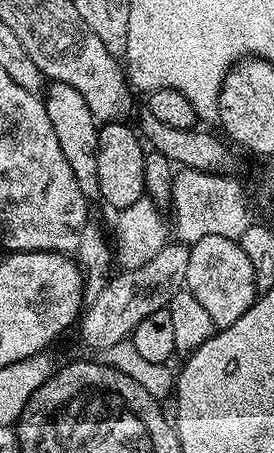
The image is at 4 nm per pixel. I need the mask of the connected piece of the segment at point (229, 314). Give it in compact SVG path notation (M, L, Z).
M206 235L190 245L190 267L186 267L186 289L202 303L203 310L210 315L217 330L230 327L237 319L242 319L246 311L256 301L258 290L256 276L239 240L222 235Z

